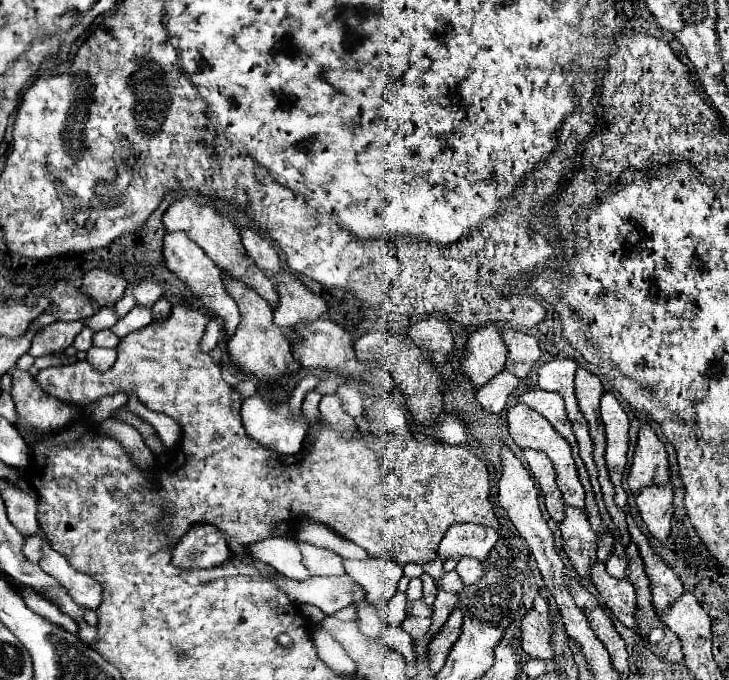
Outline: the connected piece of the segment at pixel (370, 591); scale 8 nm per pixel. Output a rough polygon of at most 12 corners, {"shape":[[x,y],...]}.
{"shape":[[384,557],[344,559],[374,605],[396,593],[402,567]]}

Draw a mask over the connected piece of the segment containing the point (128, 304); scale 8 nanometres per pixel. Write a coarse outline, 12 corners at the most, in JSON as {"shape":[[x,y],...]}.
{"shape":[[130,287],[114,305],[116,317],[124,317],[134,307]]}

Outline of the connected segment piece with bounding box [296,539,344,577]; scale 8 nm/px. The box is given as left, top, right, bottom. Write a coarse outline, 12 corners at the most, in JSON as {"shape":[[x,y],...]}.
{"shape":[[298,541],[310,575],[344,575],[334,551]]}

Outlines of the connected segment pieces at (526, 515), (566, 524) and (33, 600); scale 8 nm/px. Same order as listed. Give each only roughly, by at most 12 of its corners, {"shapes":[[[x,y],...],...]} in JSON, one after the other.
{"shapes":[[[502,451],[498,505],[524,531],[550,531],[520,459]],[[564,505],[562,551],[588,579],[596,535],[582,509]],[[18,585],[26,605],[38,615],[78,635],[78,625],[48,597]]]}

